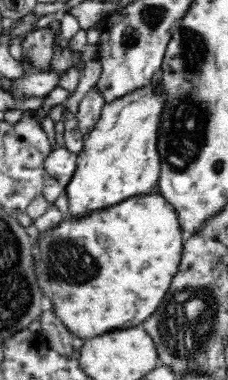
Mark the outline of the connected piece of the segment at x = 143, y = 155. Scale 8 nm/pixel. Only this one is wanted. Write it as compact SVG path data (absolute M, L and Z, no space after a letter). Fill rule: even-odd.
M160 82L105 103L99 122L84 138L83 149L76 154L75 173L64 187L71 220L81 220L85 215L109 209L130 197L156 191L161 163L157 131L163 102Z

